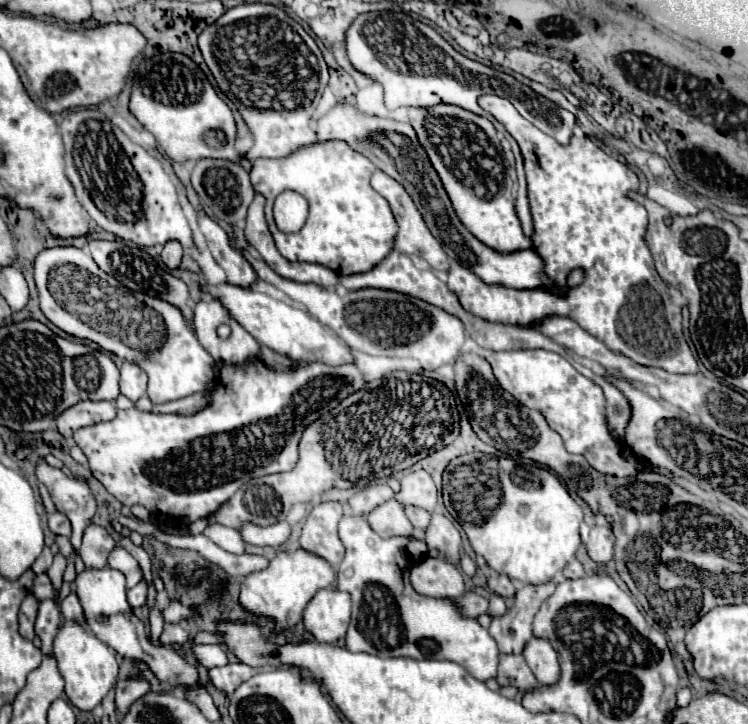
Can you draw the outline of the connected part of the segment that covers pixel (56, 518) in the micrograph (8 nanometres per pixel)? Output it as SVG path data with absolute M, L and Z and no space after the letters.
M54 512L48 516L48 526L54 534L64 534L64 536L70 536L70 520L62 514L62 512Z

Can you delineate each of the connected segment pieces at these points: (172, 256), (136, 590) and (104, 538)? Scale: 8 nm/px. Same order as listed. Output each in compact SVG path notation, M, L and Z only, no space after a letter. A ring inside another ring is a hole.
M176 240L166 242L164 248L162 248L162 252L160 252L160 258L162 258L162 262L170 270L178 268L180 266L180 260L182 260L182 246L180 246L180 242L176 242Z
M144 580L140 584L136 584L132 590L128 590L128 604L132 608L144 606L146 604L146 590L148 590L148 586L146 586Z
M90 524L82 538L80 558L86 568L104 568L108 554L112 552L114 546L116 546L114 538L110 536L110 532L106 528Z

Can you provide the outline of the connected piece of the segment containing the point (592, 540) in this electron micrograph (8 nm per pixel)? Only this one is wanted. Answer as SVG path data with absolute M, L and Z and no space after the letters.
M594 526L590 530L590 538L586 542L588 548L588 556L598 562L598 564L606 564L614 558L614 534L610 528L604 526Z

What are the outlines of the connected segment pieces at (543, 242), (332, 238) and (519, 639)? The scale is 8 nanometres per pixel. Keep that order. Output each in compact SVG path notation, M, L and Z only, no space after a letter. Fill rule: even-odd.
M494 94L480 96L478 104L482 106L482 110L490 112L500 124L504 124L504 128L512 134L512 138L518 142L522 150L524 170L528 178L528 198L534 218L532 242L534 250L544 260L544 272L556 284L566 284L568 274L580 268L584 272L584 280L582 284L570 288L566 296L554 296L544 290L512 290L504 286L488 286L474 272L452 262L448 274L448 288L458 294L462 306L484 320L520 326L532 326L532 322L538 322L548 314L570 316L584 330L600 338L610 350L620 352L642 366L664 368L672 374L696 374L698 362L694 360L684 340L680 308L672 304L668 284L658 276L652 254L644 242L644 232L648 226L646 210L626 196L628 190L632 190L632 186L638 184L638 176L624 162L608 156L590 138L572 136L572 142L568 146L560 146L552 136L544 134L526 118L522 118L508 98L500 98Z
M344 142L310 144L286 158L254 160L250 180L254 190L266 198L266 222L280 254L290 262L322 264L336 274L368 272L384 260L394 246L398 226L388 202L370 186L374 170L374 164L366 156L354 152ZM284 190L300 192L310 204L306 224L294 234L280 232L272 218L272 202Z
M528 584L516 598L514 606L500 618L494 618L488 632L496 640L498 650L504 654L522 654L524 646L532 638L532 620L540 604L554 592L556 584Z

